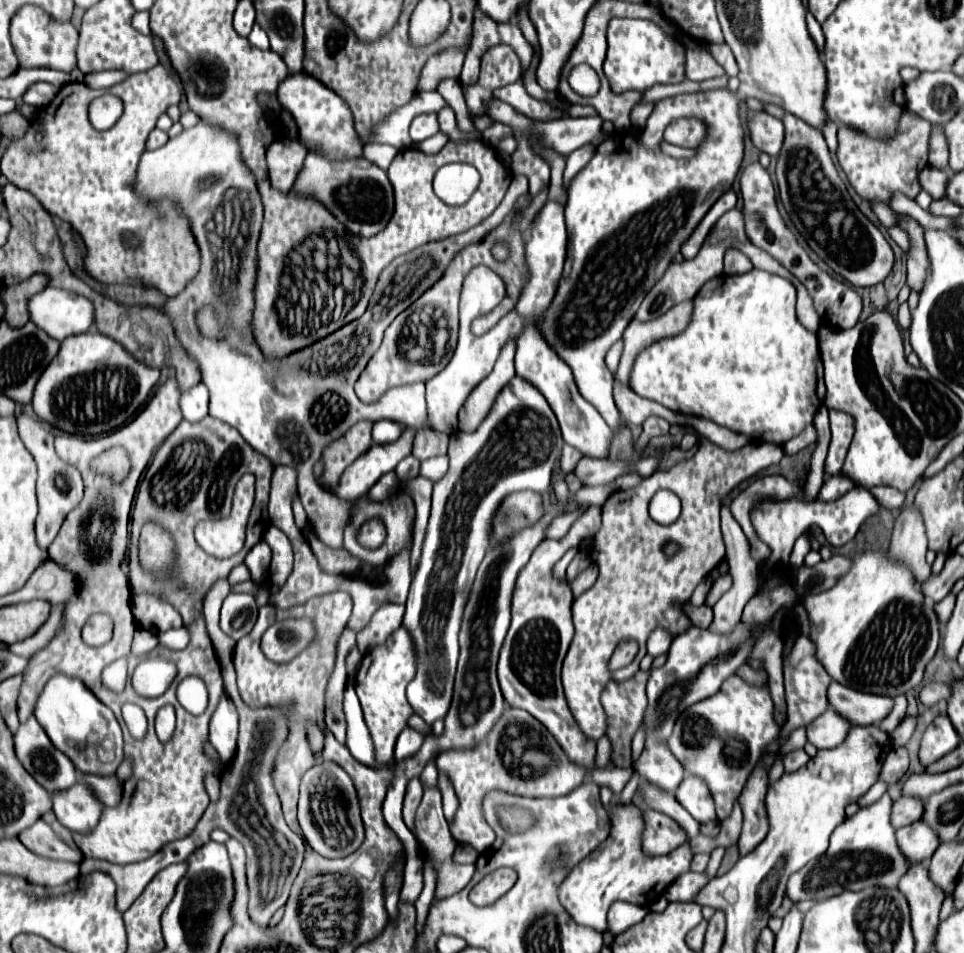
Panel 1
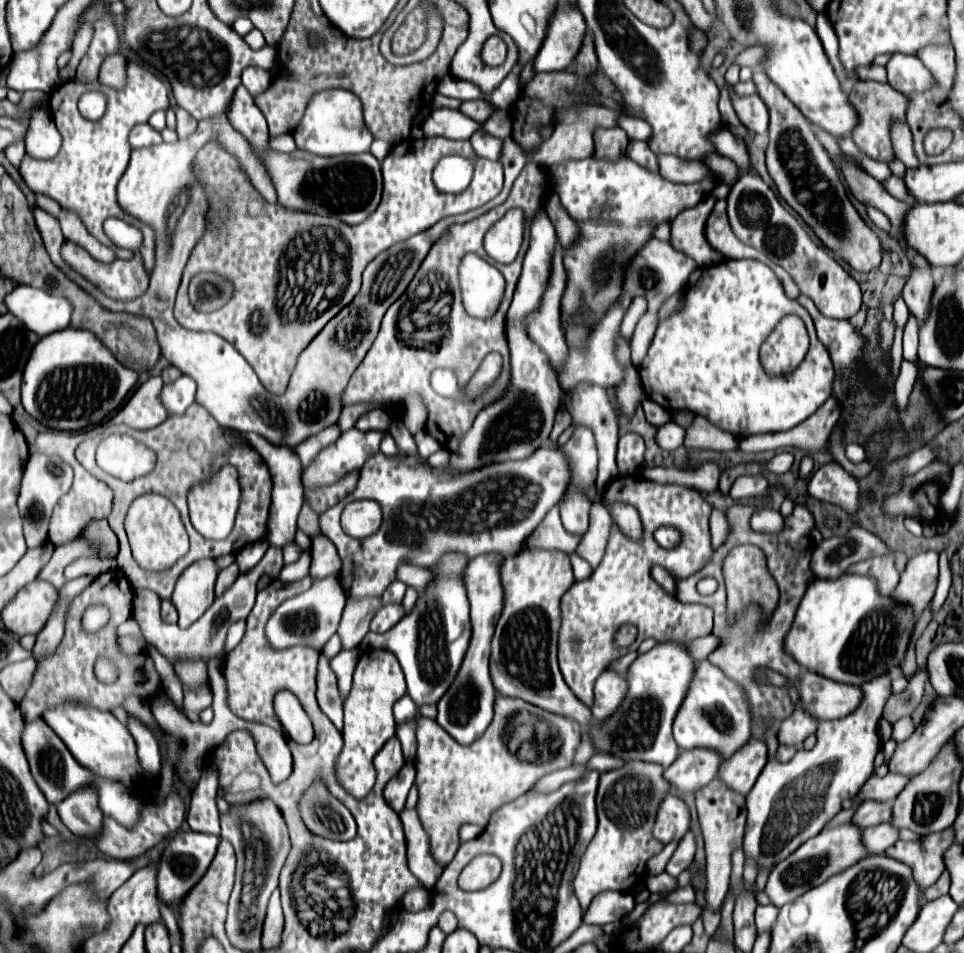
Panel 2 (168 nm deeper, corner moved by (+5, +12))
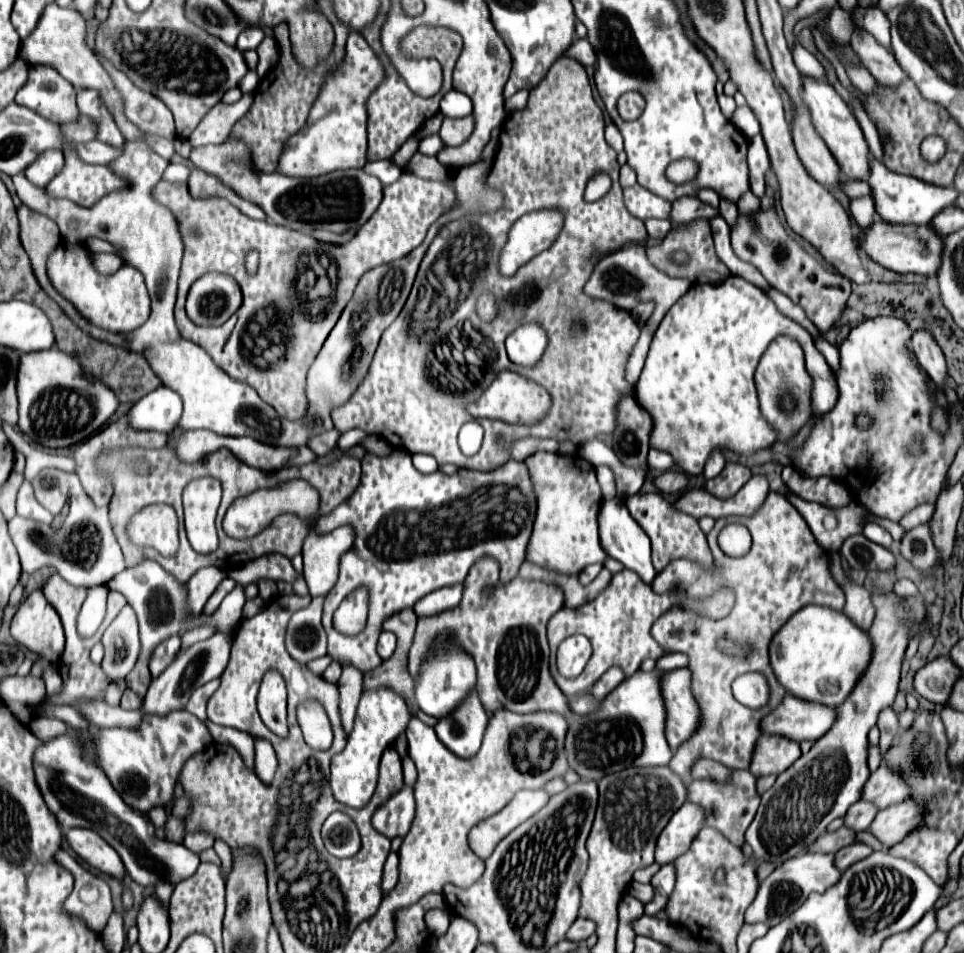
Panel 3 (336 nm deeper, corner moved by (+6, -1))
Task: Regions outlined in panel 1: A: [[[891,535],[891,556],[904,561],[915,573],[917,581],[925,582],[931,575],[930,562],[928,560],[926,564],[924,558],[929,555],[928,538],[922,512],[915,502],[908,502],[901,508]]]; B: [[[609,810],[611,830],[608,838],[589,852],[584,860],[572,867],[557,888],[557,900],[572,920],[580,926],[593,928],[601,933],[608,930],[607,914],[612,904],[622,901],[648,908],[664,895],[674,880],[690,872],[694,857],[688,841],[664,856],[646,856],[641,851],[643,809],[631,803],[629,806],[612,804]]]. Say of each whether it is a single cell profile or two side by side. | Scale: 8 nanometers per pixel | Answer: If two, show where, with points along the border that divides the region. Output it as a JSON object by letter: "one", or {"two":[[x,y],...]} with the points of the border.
{"A":"one","B":"one"}

